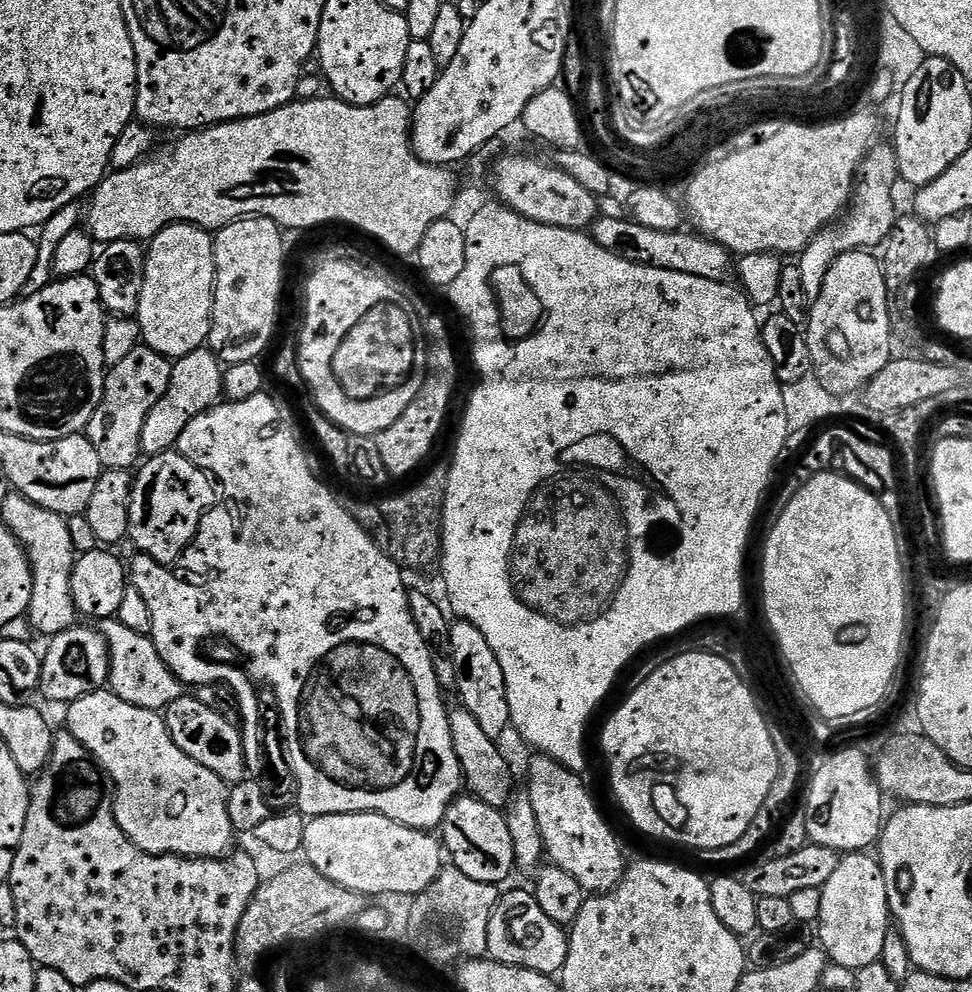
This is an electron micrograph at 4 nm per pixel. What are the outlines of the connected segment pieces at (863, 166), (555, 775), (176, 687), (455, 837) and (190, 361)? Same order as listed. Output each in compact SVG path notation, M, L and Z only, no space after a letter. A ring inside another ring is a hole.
M878 142L868 152L868 157L860 163L860 170L856 174L856 182L852 189L852 198L847 208L844 209L839 220L835 221L827 230L819 232L812 241L799 253L798 263L802 270L802 291L806 293L809 305L818 302L818 294L822 294L822 282L826 282L828 265L833 264L837 258L847 252L861 250L876 250L888 239L891 228L895 226L898 217L892 199L892 189L896 179L900 178L898 158L895 147L891 143Z
M539 754L533 757L528 764L526 791L530 794L530 806L534 806L534 815L538 818L538 830L542 830L542 842L547 859L555 867L566 870L566 874L570 874L574 882L583 886L585 893L599 894L614 890L624 878L626 859L624 860L624 852L620 849L611 826L604 821L603 814L596 809L587 786L580 781L581 777L577 773L562 767L558 761Z
M115 618L99 621L98 630L108 644L110 670L107 687L115 696L122 698L122 702L130 702L130 706L142 706L151 712L160 712L168 708L170 702L185 695L185 685L168 669L166 662L162 662L151 636L134 634L134 630L126 630L126 626L122 626Z
M461 794L446 810L443 832L442 844L451 863L458 870L462 870L462 874L474 878L474 882L500 886L503 885L503 880L514 872L514 838L510 838L508 818L501 809L486 806L486 802L482 802L477 796Z
M207 347L194 350L173 363L170 386L166 386L166 394L162 394L158 406L150 410L146 417L146 426L142 426L140 450L145 457L173 451L178 438L182 438L182 430L186 430L186 426L190 426L190 422L198 418L198 414L221 403L224 396L224 371L220 357Z

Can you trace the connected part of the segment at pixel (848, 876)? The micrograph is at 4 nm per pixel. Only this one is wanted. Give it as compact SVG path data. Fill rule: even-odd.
M863 851L845 855L838 870L834 870L830 882L826 882L826 886L820 889L822 910L818 921L818 944L824 949L824 955L829 961L838 966L857 969L877 963L882 954L882 945L886 942L886 934L890 931L890 886L886 882L879 859L875 855L868 855L872 854Z

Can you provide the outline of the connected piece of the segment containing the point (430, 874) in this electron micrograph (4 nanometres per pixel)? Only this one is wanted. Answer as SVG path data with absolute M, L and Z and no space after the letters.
M377 812L313 816L304 825L302 856L308 859L305 860L307 867L318 870L318 874L330 878L330 882L346 890L354 890L369 898L382 894L406 894L417 897L434 883L441 868L446 864L441 841L432 836L435 835L431 831L420 832L416 828L402 826L390 818L379 816Z

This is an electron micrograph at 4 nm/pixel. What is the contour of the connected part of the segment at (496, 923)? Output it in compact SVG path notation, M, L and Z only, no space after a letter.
M505 891L501 895L490 918L487 955L491 959L552 976L563 969L567 953L568 932L554 923L547 914L542 914L542 906L538 906L531 891Z

